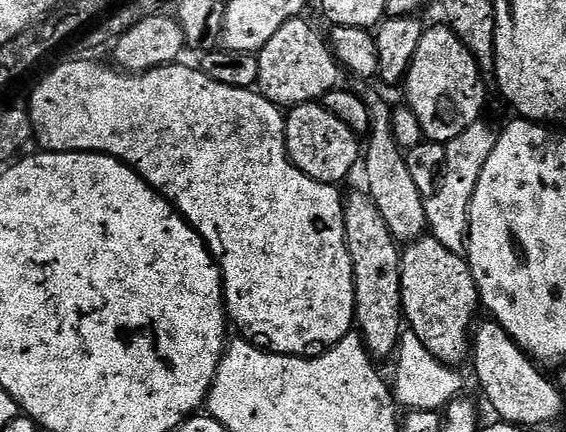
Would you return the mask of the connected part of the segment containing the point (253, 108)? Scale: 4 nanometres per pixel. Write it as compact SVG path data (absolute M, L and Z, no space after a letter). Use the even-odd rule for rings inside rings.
M67 60L57 65L31 92L29 111L34 139L40 149L48 152L101 152L135 169L175 207L179 215L195 227L195 232L206 242L223 276L223 303L227 306L230 323L243 331L240 332L242 339L269 352L278 352L280 356L320 356L350 334L355 324L355 279L345 238L344 193L339 193L340 189L334 184L322 184L320 180L309 178L296 164L291 163L291 155L287 152L287 121L280 105L269 102L258 90L213 82L213 78L203 73L202 67L190 68L183 63L166 64L138 74L122 71L115 66L106 68L95 60Z

